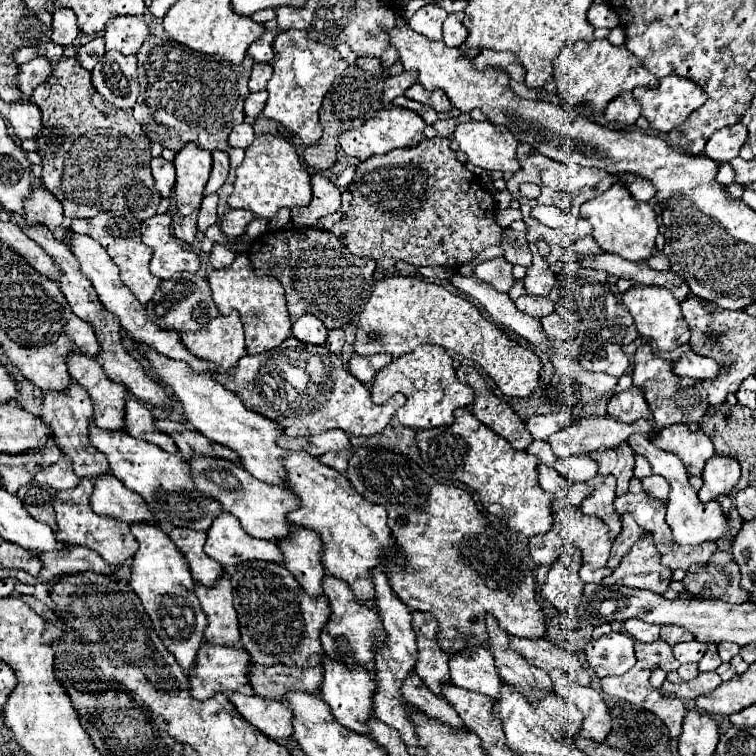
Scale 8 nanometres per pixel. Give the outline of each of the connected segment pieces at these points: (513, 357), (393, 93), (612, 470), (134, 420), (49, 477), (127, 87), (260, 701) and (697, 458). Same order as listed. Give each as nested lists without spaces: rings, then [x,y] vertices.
[[[392,276],[380,280],[360,314],[354,352],[358,356],[392,354],[398,358],[420,344],[438,344],[448,352],[478,362],[506,396],[526,398],[538,384],[542,368],[540,358],[532,350],[510,340],[494,322],[484,320],[470,300],[456,296],[438,284],[416,278]]]
[[[402,72],[400,76],[390,76],[384,82],[384,94],[382,94],[382,102],[390,104],[394,98],[402,96],[412,84],[418,82],[418,72]]]
[[[622,442],[618,448],[614,450],[598,450],[590,454],[596,462],[598,462],[598,474],[608,476],[612,474],[618,482],[616,486],[616,496],[622,496],[628,492],[628,482],[632,478],[632,470],[634,470],[634,450],[630,448],[628,442]]]
[[[126,400],[126,414],[124,414],[124,424],[126,424],[126,432],[138,440],[144,442],[152,442],[156,446],[160,446],[166,452],[176,452],[178,448],[174,448],[174,442],[170,440],[170,436],[166,436],[164,432],[160,432],[158,428],[154,428],[154,416],[152,412],[140,402],[140,400]]]
[[[60,460],[60,462],[40,470],[36,474],[36,482],[42,484],[42,486],[46,484],[54,490],[68,490],[68,488],[74,488],[80,482],[80,478],[74,474],[68,460]]]
[[[110,50],[92,70],[92,84],[116,108],[134,108],[140,94],[136,66],[136,56],[124,56]]]
[[[232,692],[230,702],[250,724],[254,724],[268,738],[292,738],[292,710],[286,702],[258,694],[244,696],[240,692]]]
[[[688,424],[666,426],[656,432],[652,440],[658,448],[676,454],[684,462],[688,476],[700,476],[704,464],[714,456],[712,440],[702,430],[694,430]]]

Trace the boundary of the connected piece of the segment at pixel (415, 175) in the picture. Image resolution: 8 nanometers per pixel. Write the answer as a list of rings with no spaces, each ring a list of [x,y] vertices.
[[[424,138],[412,148],[398,148],[382,156],[370,156],[356,166],[356,176],[348,190],[354,196],[352,206],[344,218],[332,226],[332,234],[354,256],[374,260],[376,270],[388,270],[400,260],[414,266],[456,268],[470,262],[484,248],[500,244],[502,228],[496,224],[494,196],[458,162],[456,154],[450,150],[448,138]]]

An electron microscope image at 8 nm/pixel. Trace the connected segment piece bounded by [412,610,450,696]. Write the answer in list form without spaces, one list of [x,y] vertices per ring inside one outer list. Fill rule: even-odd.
[[[414,610],[412,612],[412,626],[414,632],[418,636],[418,660],[416,660],[416,674],[422,678],[422,682],[438,696],[440,694],[440,686],[450,682],[448,678],[448,654],[444,650],[440,650],[438,646],[432,648],[422,648],[422,612]]]

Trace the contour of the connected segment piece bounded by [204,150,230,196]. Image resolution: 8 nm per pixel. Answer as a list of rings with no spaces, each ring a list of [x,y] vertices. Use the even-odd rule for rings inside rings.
[[[214,150],[212,152],[212,174],[210,174],[210,180],[204,188],[204,196],[214,194],[228,178],[228,172],[230,172],[230,158],[226,152],[220,152],[220,150]]]

